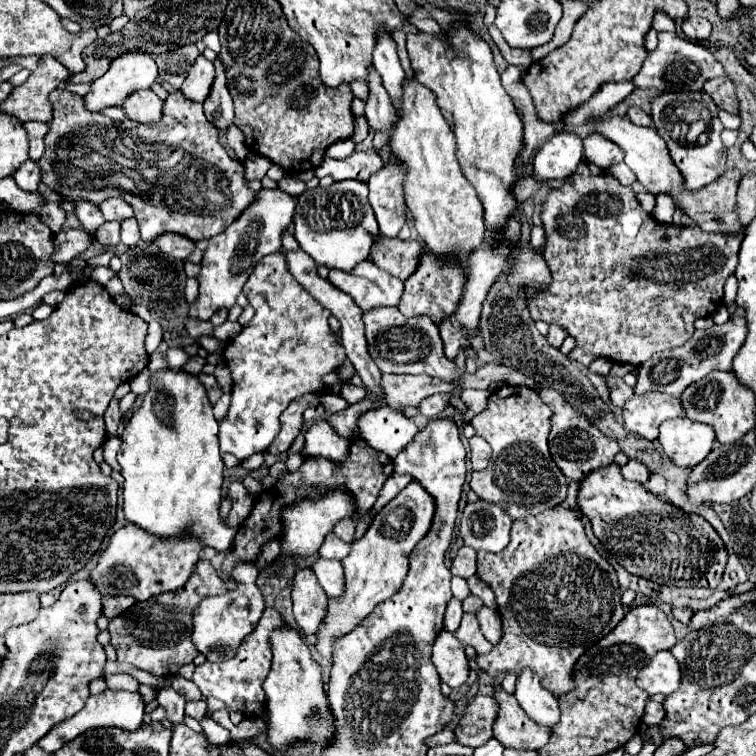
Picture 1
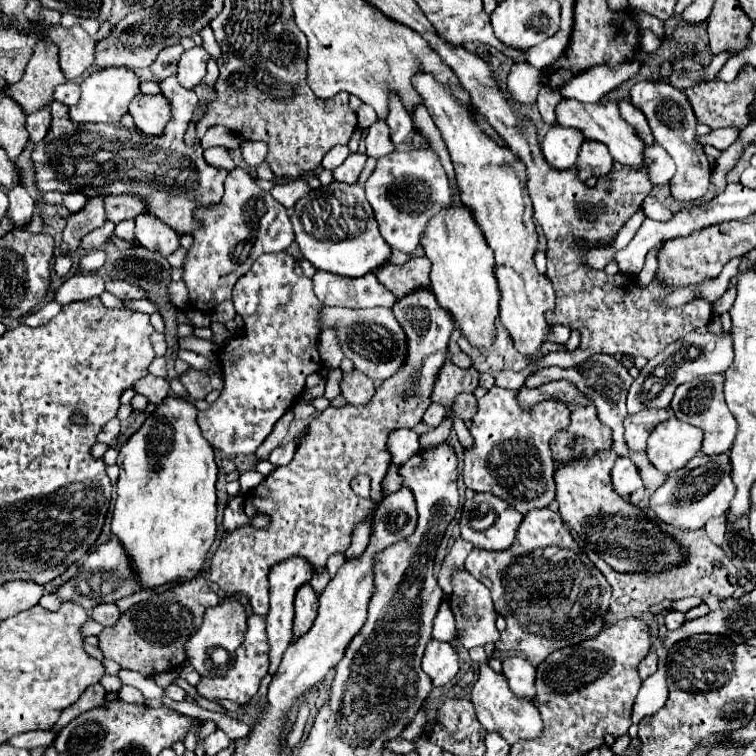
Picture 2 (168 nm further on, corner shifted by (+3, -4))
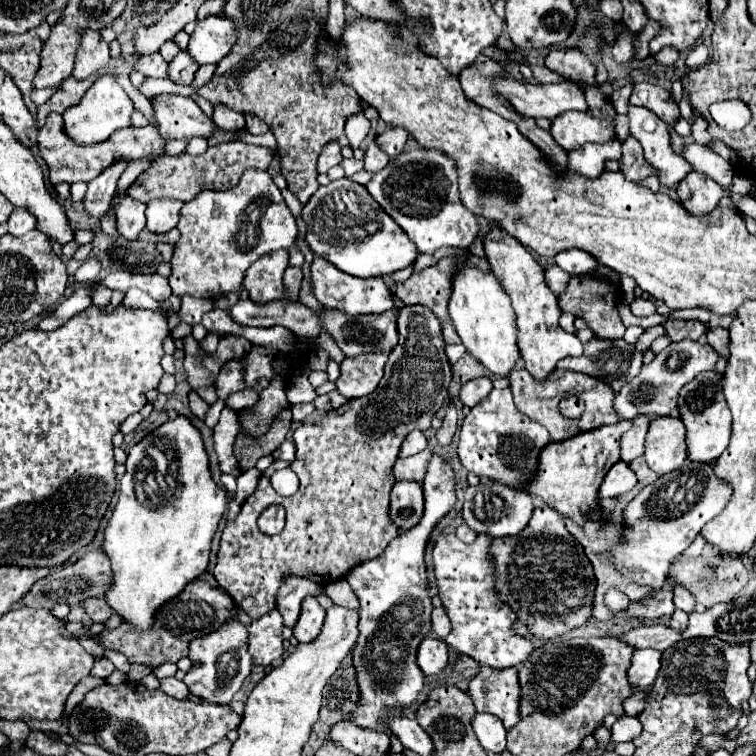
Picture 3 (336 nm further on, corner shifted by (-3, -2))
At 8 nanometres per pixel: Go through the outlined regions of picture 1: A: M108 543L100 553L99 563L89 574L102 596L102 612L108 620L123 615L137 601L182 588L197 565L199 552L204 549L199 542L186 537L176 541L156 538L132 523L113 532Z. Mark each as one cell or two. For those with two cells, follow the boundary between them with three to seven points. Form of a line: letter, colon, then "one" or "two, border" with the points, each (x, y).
A: two, border (102, 597), (108, 595), (130, 595), (137, 600)

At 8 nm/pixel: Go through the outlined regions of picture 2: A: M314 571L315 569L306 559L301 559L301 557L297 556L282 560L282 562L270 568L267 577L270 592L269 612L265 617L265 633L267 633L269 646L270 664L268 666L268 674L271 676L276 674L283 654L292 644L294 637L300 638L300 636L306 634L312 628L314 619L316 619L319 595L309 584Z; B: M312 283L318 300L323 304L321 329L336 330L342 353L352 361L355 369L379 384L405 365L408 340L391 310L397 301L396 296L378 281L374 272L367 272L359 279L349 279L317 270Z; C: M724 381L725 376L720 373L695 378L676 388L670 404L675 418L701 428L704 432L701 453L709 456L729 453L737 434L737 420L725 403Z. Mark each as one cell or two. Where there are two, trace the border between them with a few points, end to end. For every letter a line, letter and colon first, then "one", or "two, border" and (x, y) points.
A: two, border (308, 583), (304, 583), (294, 595), (292, 630), (295, 636)
B: two, border (323, 306), (338, 305), (355, 308), (382, 306), (390, 309)
C: one

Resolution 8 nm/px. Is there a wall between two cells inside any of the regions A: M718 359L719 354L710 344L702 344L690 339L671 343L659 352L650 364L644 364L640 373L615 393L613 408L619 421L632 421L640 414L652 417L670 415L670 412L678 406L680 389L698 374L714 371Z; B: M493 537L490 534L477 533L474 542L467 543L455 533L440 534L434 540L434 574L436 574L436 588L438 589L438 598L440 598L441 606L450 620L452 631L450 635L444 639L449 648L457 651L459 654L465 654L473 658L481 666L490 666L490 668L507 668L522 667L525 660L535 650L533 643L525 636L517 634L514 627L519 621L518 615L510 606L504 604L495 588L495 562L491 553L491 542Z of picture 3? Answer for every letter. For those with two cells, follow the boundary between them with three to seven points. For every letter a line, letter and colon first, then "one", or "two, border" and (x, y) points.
A: one
B: one

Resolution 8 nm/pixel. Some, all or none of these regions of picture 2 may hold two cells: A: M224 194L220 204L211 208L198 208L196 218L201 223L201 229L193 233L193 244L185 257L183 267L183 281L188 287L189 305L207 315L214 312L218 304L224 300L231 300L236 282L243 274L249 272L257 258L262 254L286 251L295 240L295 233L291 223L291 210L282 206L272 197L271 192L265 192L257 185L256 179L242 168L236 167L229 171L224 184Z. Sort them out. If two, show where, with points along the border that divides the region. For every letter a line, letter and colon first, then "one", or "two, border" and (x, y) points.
A: one

